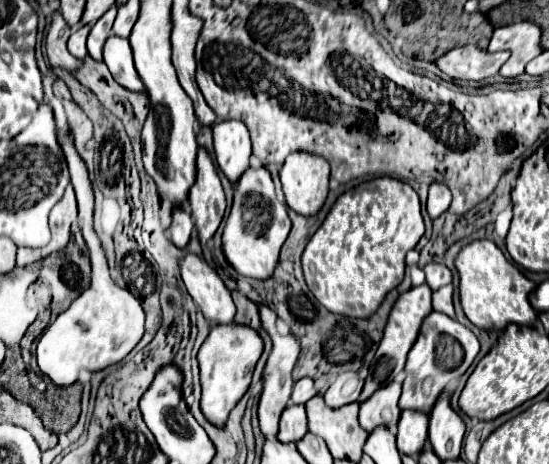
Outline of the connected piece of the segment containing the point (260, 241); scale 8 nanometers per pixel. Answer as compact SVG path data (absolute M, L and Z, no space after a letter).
M247 169L237 183L233 207L223 231L223 255L229 265L245 277L269 279L279 259L279 249L291 231L287 207L277 197L275 183L267 169Z

